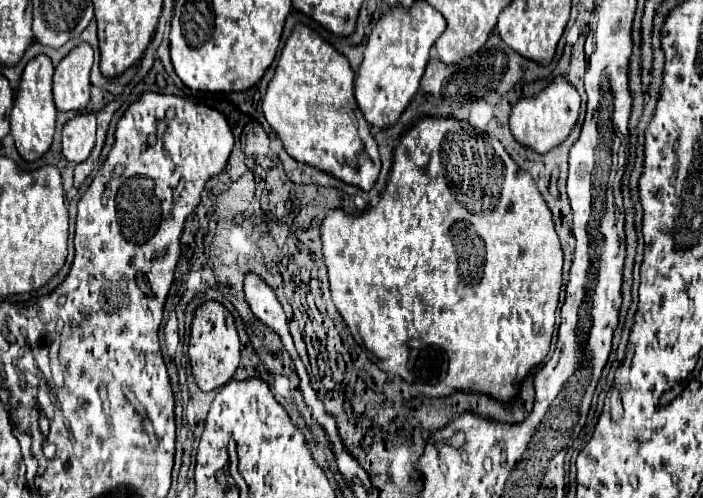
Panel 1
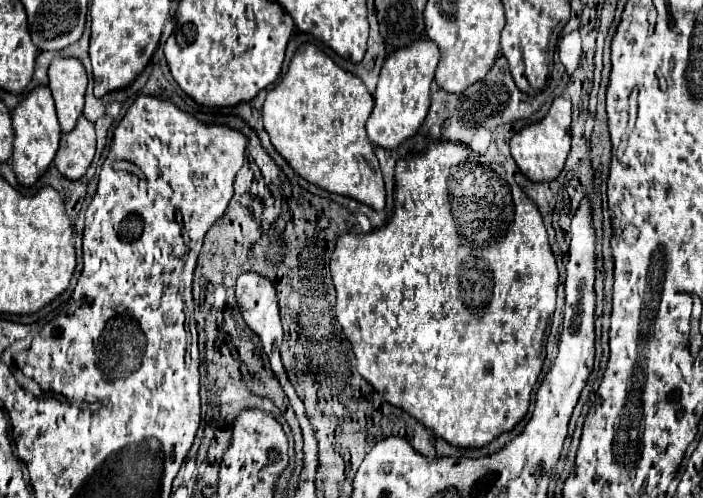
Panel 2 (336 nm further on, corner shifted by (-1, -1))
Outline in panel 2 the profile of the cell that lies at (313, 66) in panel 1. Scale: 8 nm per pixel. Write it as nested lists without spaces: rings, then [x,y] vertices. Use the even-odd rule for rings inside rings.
[[[306,43],[294,53],[282,81],[266,95],[262,117],[272,145],[302,179],[382,211],[386,191],[374,147],[364,129],[372,107],[374,97],[362,79],[342,71],[326,53]]]

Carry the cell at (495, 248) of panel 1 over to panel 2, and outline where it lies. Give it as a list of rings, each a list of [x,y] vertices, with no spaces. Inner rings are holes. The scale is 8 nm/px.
[[[440,141],[428,145],[424,153],[408,155],[398,159],[396,163],[396,205],[392,219],[372,233],[344,233],[338,237],[330,271],[336,287],[336,319],[342,325],[342,333],[352,345],[356,355],[358,373],[394,407],[410,413],[424,427],[434,431],[446,443],[460,449],[478,449],[492,443],[502,433],[508,433],[516,427],[516,423],[526,415],[530,405],[532,389],[542,371],[542,363],[546,357],[546,329],[552,321],[554,305],[556,305],[556,285],[558,285],[558,269],[554,253],[548,245],[546,227],[542,223],[542,215],[536,205],[524,195],[514,177],[504,171],[502,165],[486,163],[484,157],[474,153],[468,145]]]

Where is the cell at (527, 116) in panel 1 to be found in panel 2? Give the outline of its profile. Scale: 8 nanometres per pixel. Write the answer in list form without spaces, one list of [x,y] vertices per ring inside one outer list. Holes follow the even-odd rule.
[[[556,97],[548,115],[542,121],[524,127],[512,137],[510,155],[526,179],[544,183],[554,181],[560,175],[570,151],[570,119],[572,119],[570,101],[566,97]]]

